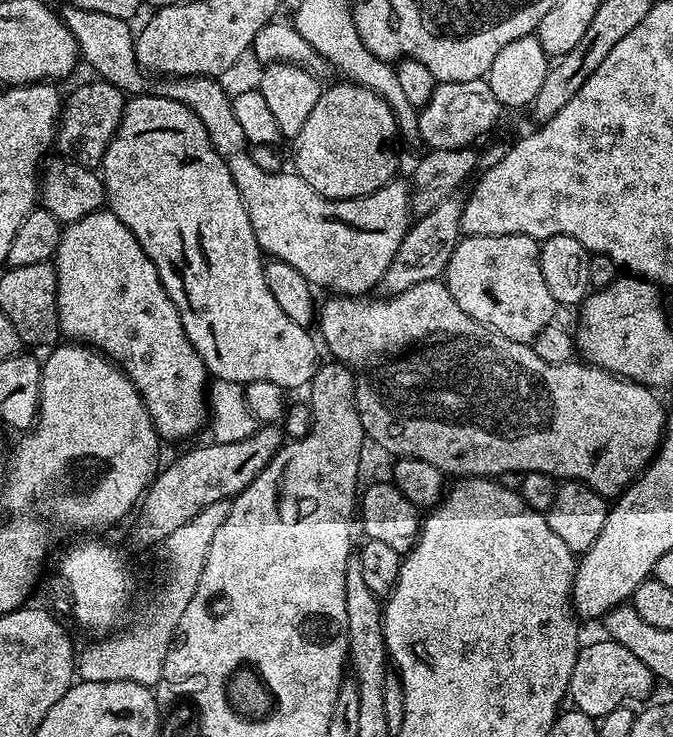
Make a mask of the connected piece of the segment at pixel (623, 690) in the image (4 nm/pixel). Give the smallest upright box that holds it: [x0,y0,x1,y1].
[569,638,646,720]

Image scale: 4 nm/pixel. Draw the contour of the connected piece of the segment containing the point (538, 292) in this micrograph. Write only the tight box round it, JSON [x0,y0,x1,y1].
[446,235,558,345]

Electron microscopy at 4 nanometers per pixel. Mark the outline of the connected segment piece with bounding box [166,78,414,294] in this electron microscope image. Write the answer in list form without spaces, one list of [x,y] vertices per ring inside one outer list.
[[[192,78],[187,82],[169,83],[172,85],[166,88],[166,92],[172,99],[181,100],[183,104],[194,109],[202,126],[206,126],[212,144],[228,161],[228,169],[238,186],[240,197],[244,199],[250,226],[260,244],[261,253],[294,266],[294,270],[305,276],[312,286],[329,284],[330,287],[336,288],[332,290],[342,294],[371,293],[371,288],[383,281],[387,268],[395,262],[395,256],[414,223],[414,205],[409,181],[393,178],[386,186],[370,193],[369,196],[355,196],[352,200],[331,200],[318,194],[318,190],[314,190],[314,186],[310,186],[310,182],[303,180],[295,171],[267,172],[254,166],[252,153],[242,134],[242,125],[238,118],[234,118],[229,93],[224,93],[220,83],[216,78]]]

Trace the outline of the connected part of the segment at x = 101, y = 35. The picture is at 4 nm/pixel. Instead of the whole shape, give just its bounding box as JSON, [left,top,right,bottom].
[62,2,145,94]

